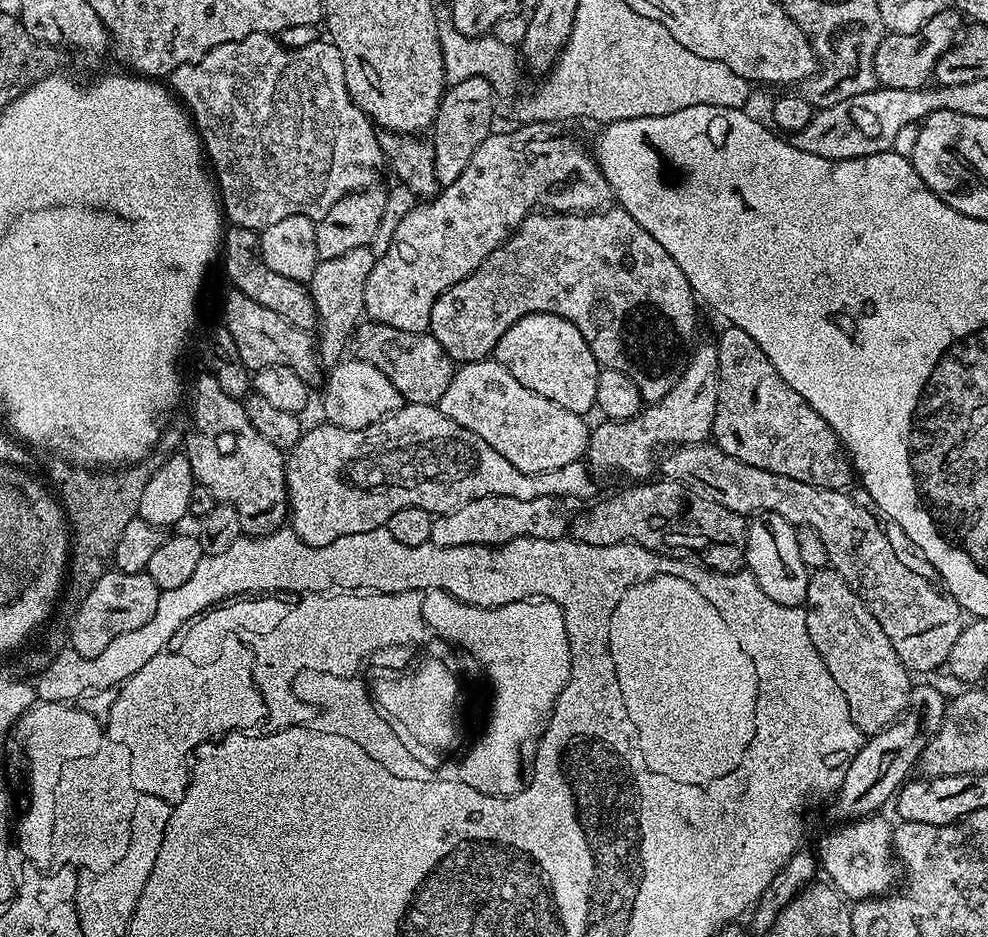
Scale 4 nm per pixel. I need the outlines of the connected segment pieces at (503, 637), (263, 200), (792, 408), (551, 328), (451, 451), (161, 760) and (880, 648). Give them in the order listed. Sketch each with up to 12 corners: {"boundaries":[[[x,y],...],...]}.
{"boundaries":[[[425,588],[422,615],[496,680],[455,779],[518,794],[524,747],[570,678],[551,596],[485,606]],[[255,32],[178,66],[222,211],[318,221],[373,187],[331,42]],[[724,326],[711,439],[847,489],[839,436],[746,330]],[[523,316],[494,353],[526,390],[584,416],[598,374],[582,330]],[[435,404],[362,430],[320,422],[287,453],[311,548],[406,506],[597,495],[584,460],[506,462]],[[236,600],[154,654],[106,731],[168,800],[207,736],[268,712]],[[831,566],[802,607],[853,728],[889,728],[913,681],[886,630]]]}

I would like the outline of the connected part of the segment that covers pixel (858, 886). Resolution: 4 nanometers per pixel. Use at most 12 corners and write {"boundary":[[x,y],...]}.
{"boundary":[[882,816],[841,823],[818,864],[849,901],[885,895],[898,868]]}

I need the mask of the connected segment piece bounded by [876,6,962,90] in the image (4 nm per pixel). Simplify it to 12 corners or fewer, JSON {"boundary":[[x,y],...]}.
{"boundary":[[943,8],[914,34],[888,32],[876,83],[914,90],[962,35],[961,13]]}

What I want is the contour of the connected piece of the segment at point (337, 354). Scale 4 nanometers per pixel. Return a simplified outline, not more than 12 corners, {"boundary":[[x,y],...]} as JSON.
{"boundary":[[371,247],[321,260],[310,281],[318,360],[339,364],[365,315]]}

